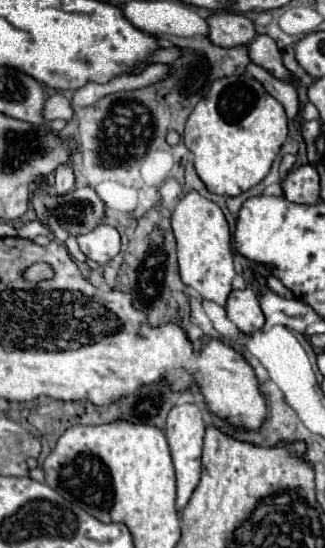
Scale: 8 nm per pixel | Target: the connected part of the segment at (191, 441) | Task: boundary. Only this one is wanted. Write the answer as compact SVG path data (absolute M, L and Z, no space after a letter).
M185 403L185 405L175 405L169 411L167 425L165 425L165 435L169 441L171 449L171 459L175 465L177 473L177 511L181 511L191 493L195 491L199 483L199 473L201 473L201 451L203 451L203 433L205 433L205 423L201 417L201 409L195 403Z

